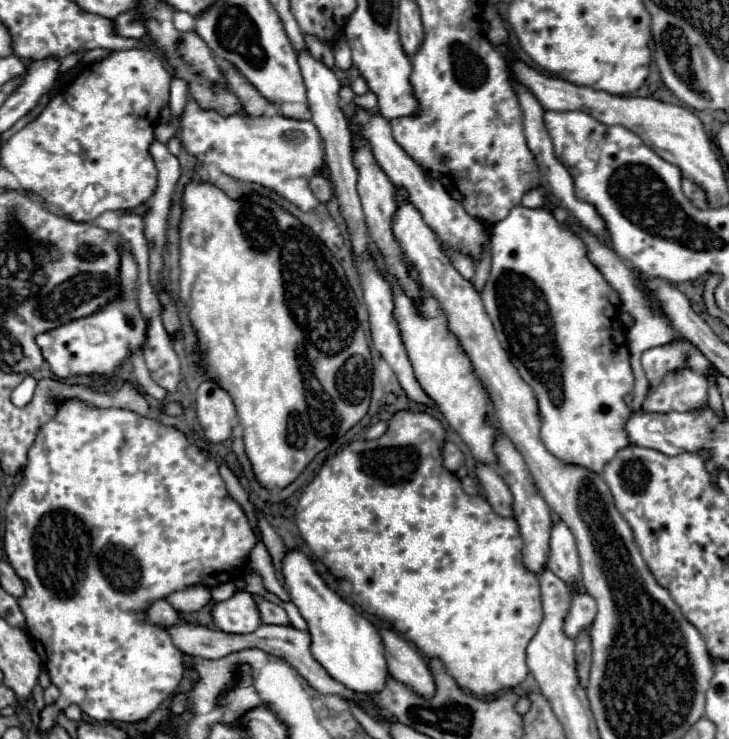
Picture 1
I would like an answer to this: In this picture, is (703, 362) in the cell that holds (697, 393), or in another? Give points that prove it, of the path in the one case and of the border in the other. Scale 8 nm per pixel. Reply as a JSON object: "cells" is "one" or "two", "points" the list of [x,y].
{"cells":"two","points":[[646,395],[651,394],[652,390],[660,385],[660,382],[668,372],[689,368],[700,374],[706,374]]}

